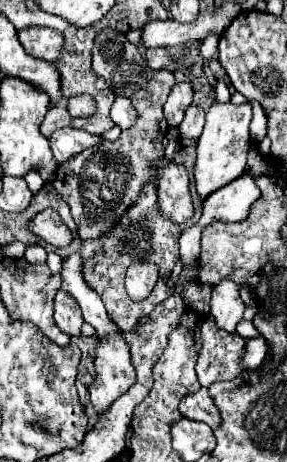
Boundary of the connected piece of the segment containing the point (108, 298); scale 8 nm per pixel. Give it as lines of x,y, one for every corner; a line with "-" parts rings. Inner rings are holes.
147,182
141,190
141,194
135,200
135,206
131,206
121,220
113,226
111,234
105,234
101,238
93,238
93,240
77,240
77,246
67,246
67,248
55,248
51,244
45,244
43,248
47,252
57,252
59,256
67,256
71,252
79,252
83,256
83,274
87,284
103,298
105,308
109,312
109,316
115,320
115,324
119,324
119,328
123,332
133,330
141,318
145,318
147,314
153,312
153,308
157,304
161,304
167,296
171,296
171,290
167,290
165,282
163,282
163,274
171,272
175,266
175,260
179,258
179,248
177,248
177,240
181,236
181,232
187,226
193,226
199,216
201,216
201,202
199,198
193,200
195,206
195,214
187,224
175,224
173,220
169,220
167,216
161,216
157,210
157,182
-
133,262
153,262
159,266
159,280
155,286
155,292
149,294
149,298
141,300
141,302
131,302
125,290
125,272

